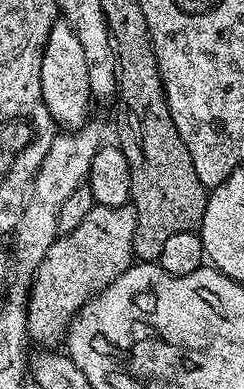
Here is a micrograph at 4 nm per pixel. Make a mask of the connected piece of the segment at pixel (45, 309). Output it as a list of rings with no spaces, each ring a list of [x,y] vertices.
[[[130,204],[119,208],[95,206],[76,226],[76,230],[59,235],[58,239],[44,254],[34,285],[30,288],[30,301],[26,307],[26,331],[31,341],[39,340],[42,346],[54,346],[63,339],[70,321],[78,311],[113,280],[128,270],[134,255],[136,214]]]

